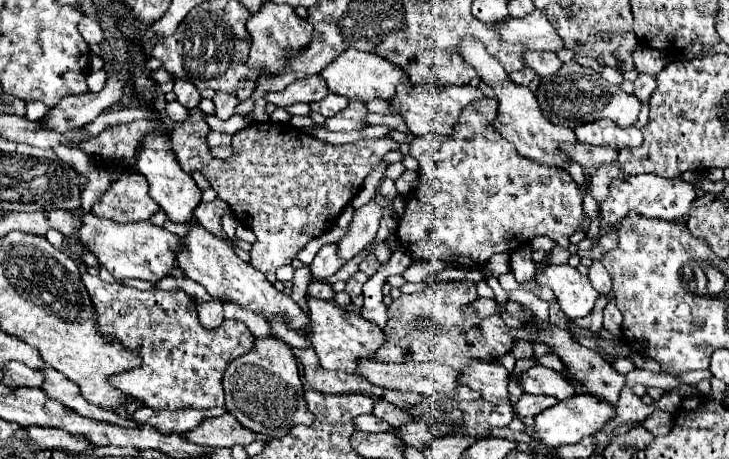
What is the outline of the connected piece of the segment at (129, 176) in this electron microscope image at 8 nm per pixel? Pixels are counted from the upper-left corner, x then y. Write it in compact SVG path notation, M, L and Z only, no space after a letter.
M126 173L110 185L110 189L92 205L98 217L110 217L122 223L148 221L160 211L158 203L148 195L148 181L140 173Z

